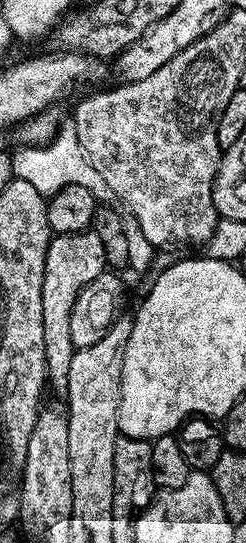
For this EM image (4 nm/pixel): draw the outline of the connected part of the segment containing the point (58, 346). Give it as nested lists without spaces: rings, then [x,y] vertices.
[[[95,230],[63,233],[49,241],[47,256],[44,259],[42,290],[44,367],[50,384],[60,390],[68,387],[70,362],[72,355],[78,351],[70,334],[70,318],[76,299],[82,289],[94,282],[94,278],[98,278],[98,274],[102,274],[106,269],[105,247],[101,236]]]

